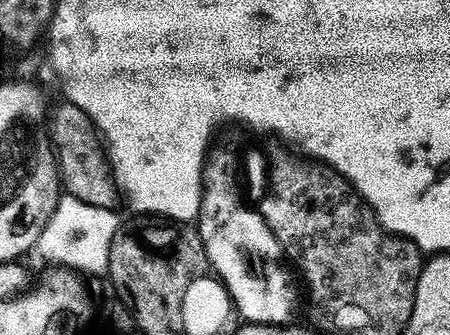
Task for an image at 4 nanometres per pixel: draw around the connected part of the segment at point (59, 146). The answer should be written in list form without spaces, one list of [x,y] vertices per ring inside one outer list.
[[[64,102],[64,105],[57,110],[56,117],[54,116],[55,112],[50,120],[50,139],[54,145],[56,162],[60,169],[60,183],[63,191],[82,202],[90,202],[94,206],[115,209],[117,207],[116,196],[118,200],[118,185],[115,176],[112,174],[112,165],[108,162],[108,153],[102,143],[102,137],[97,132],[92,119],[78,105],[71,102]]]

